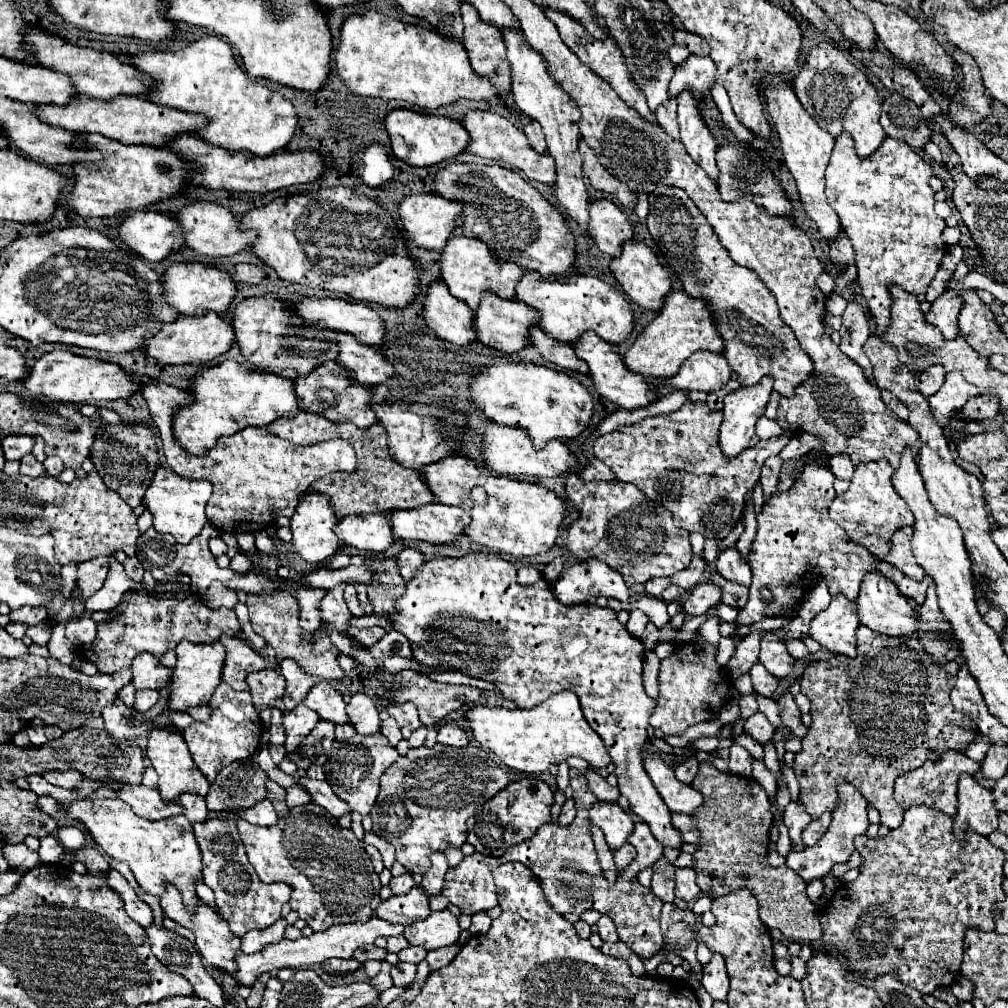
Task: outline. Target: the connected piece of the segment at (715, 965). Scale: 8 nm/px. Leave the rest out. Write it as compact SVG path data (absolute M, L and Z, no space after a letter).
M713 953L711 961L705 965L703 969L703 987L705 991L719 1001L725 1001L727 991L729 991L729 977L727 977L727 969L725 969L725 961L721 955Z

